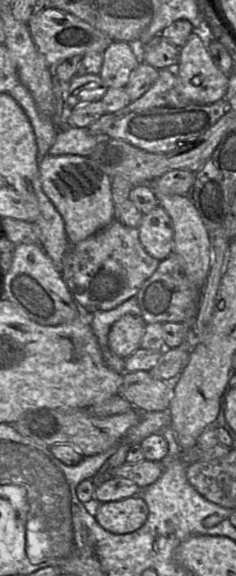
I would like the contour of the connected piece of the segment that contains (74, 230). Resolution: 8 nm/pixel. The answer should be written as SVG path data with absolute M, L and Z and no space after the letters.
M47 154L39 162L39 175L44 193L64 220L69 243L90 237L114 220L111 177L89 156Z

